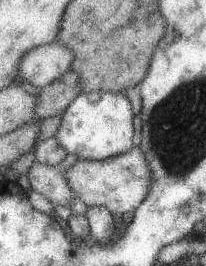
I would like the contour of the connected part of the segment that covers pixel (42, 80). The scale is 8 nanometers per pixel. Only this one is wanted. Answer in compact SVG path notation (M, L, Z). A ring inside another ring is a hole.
M57 40L32 48L19 61L19 79L42 89L71 70L73 59L71 49Z

